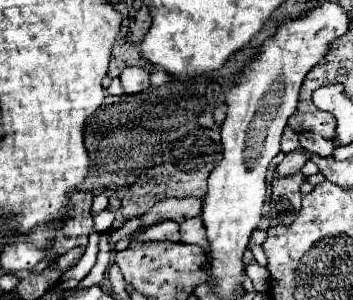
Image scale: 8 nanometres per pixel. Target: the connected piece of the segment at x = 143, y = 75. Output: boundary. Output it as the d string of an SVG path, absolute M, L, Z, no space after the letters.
M125 68L119 76L121 86L127 94L143 92L149 88L149 70L145 68Z

